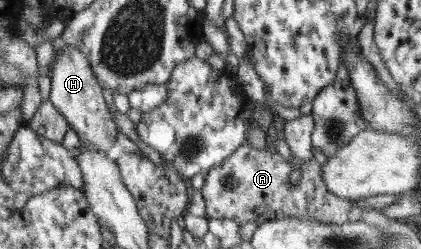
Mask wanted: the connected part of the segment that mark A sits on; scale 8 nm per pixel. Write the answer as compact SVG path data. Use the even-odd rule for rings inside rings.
M244 143L226 162L212 167L205 174L202 190L206 205L206 218L230 219L239 224L257 221L266 211L275 211L292 218L316 218L324 223L341 224L349 219L366 217L368 209L357 206L355 201L340 199L332 195L318 175L310 175L306 171L300 185L290 189L288 175L292 171L292 163L284 161L279 152L260 153L258 149Z

